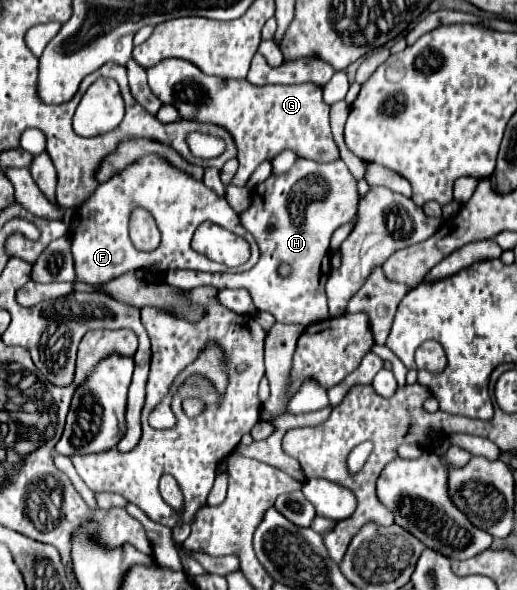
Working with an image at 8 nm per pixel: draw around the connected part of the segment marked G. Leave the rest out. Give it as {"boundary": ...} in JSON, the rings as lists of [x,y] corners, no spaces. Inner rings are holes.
{"boundary":[[[164,59],[158,65],[148,69],[148,85],[154,91],[154,95],[168,105],[174,105],[180,111],[180,117],[184,119],[196,119],[196,121],[204,121],[208,123],[208,119],[212,119],[212,123],[228,129],[236,141],[238,147],[238,171],[232,177],[232,185],[236,187],[244,187],[250,179],[250,175],[254,173],[254,169],[266,161],[276,157],[280,151],[284,149],[292,149],[298,151],[300,157],[304,159],[312,159],[312,161],[320,161],[320,163],[328,163],[328,161],[336,161],[338,155],[338,147],[332,139],[332,131],[330,131],[330,121],[328,121],[328,111],[330,107],[322,101],[322,89],[314,83],[302,83],[302,85],[250,85],[246,83],[246,79],[236,81],[236,79],[220,79],[220,77],[208,77],[204,75],[196,65],[192,65],[190,61],[180,61],[180,59]]]}

